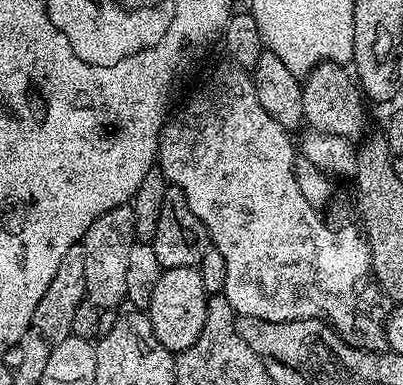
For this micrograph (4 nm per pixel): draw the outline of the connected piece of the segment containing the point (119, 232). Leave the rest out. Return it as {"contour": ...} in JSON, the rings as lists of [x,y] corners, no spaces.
{"contour":[[[132,206],[116,207],[107,209],[103,217],[99,217],[87,229],[84,239],[81,240],[83,257],[87,257],[85,263],[85,298],[92,301],[99,308],[120,308],[126,302],[125,294],[127,293],[127,260],[135,242],[135,213]]]}

